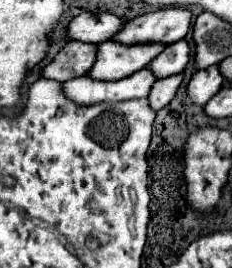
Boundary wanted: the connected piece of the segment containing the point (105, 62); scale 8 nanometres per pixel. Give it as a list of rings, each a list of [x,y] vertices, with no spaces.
[[[110,39],[98,45],[96,63],[88,75],[100,81],[124,79],[150,65],[152,59],[162,53],[162,49],[164,47],[146,47],[146,43],[138,43],[138,47],[122,47],[122,43],[114,43],[114,39]]]

